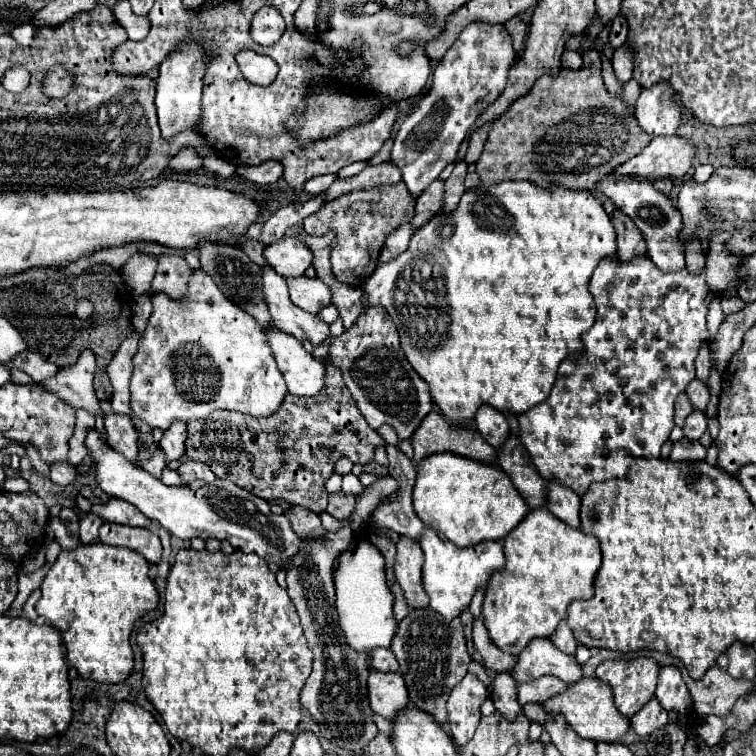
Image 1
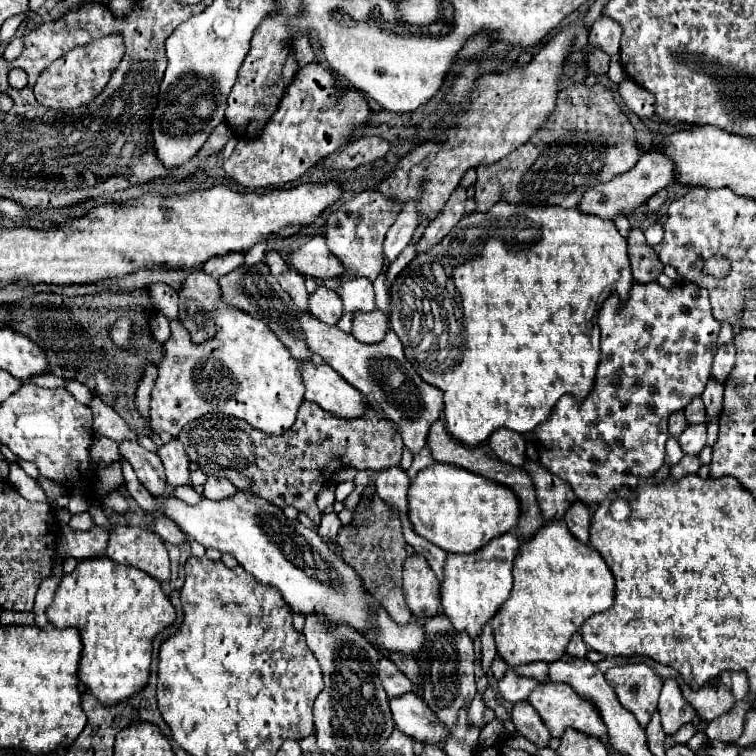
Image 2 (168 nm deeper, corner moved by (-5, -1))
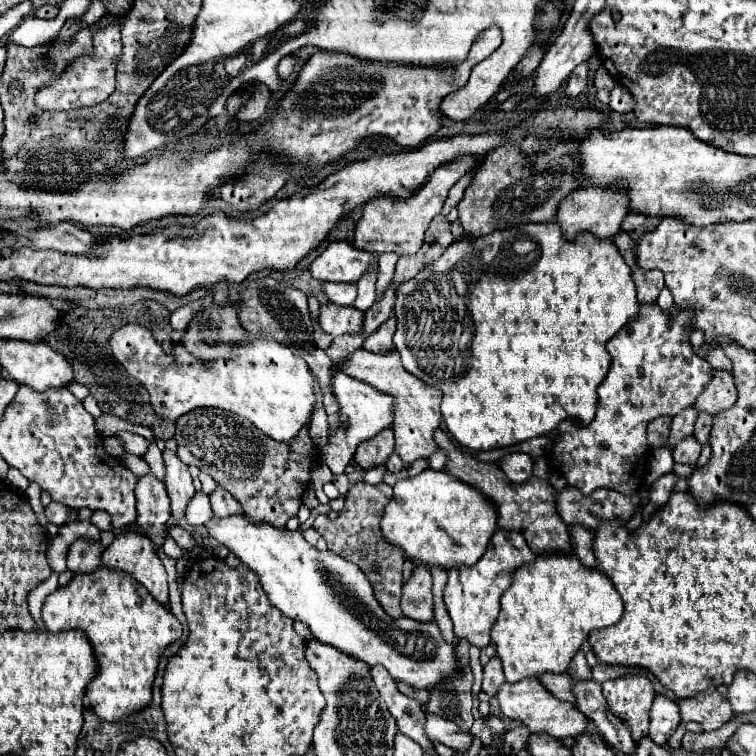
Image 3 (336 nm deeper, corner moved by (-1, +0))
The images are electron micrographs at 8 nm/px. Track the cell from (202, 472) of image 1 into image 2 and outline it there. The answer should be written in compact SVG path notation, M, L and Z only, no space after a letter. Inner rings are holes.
M209 474L207 482L205 482L205 492L203 496L209 500L219 500L219 498L227 498L231 494L235 494L235 486L231 486L231 482L227 482L227 478L219 478Z

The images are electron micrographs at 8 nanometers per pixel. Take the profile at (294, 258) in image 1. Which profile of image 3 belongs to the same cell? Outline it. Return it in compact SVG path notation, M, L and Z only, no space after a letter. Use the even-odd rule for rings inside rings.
M331 243L311 265L311 275L319 281L357 283L363 273L377 265L373 253L351 249L351 243Z

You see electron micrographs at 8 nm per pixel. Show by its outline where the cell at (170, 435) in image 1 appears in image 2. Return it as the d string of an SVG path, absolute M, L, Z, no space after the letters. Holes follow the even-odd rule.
M173 438L171 442L163 444L157 450L157 456L161 458L163 466L165 466L165 474L167 474L167 482L171 486L181 486L181 484L189 484L189 458L185 454L183 444Z

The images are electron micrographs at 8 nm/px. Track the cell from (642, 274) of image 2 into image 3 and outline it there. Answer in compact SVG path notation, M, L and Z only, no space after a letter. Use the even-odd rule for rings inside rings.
M635 267L633 279L635 279L635 285L637 285L639 303L655 303L661 289L665 287L663 273L659 273L659 271L645 271L641 267Z

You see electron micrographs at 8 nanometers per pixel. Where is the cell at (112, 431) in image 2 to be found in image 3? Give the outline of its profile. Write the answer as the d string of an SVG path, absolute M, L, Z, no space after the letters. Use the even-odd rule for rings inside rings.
M123 431L119 433L121 437L121 443L123 443L123 449L127 453L133 453L133 455L139 455L143 457L147 453L147 447L149 447L149 441L143 439L141 435L135 435L135 433L129 433L129 431Z

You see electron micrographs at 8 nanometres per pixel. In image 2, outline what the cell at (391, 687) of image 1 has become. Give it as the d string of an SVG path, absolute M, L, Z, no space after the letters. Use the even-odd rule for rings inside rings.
M415 692L401 694L399 698L391 698L389 706L393 712L395 728L411 738L419 738L423 742L435 744L443 740L443 734L447 734L447 730L443 730L443 726L435 722L431 710Z

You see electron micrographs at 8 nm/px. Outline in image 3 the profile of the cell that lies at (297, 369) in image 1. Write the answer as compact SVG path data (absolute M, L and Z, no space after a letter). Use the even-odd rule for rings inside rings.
M343 371L333 373L333 393L335 393L335 399L339 401L339 405L341 405L343 421L347 421L347 425L343 429L339 429L339 433L335 433L335 441L329 441L319 453L321 453L321 459L325 461L325 465L335 475L339 475L349 465L349 461L355 455L355 449L357 449L359 443L375 437L383 429L393 427L395 403L393 403L391 395L379 393L379 389L375 389L375 387L363 383L363 381L353 379L353 377L345 375Z

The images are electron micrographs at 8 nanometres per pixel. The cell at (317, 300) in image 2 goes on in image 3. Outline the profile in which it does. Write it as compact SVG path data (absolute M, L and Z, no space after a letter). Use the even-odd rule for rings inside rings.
M327 303L321 307L319 325L331 337L339 337L343 333L357 335L363 333L363 313L353 307L339 307Z

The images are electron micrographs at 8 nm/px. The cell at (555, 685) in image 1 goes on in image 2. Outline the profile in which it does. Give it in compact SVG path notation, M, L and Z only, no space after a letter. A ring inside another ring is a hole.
M507 670L503 680L499 680L497 694L499 694L499 698L515 704L519 700L527 700L529 694L535 690L535 686L539 686L539 682L535 678L523 678L523 676L515 674L513 670Z

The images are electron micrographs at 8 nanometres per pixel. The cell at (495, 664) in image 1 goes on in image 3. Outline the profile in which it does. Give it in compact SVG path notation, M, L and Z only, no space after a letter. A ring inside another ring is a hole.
M567 673L563 675L541 675L539 681L561 701L569 701L571 705L575 705L575 693L573 693L573 681Z

